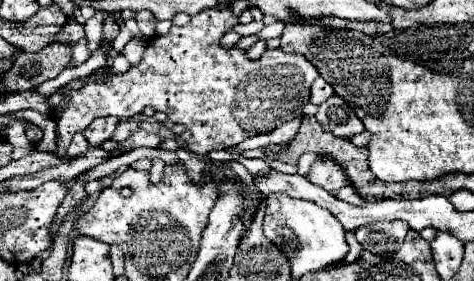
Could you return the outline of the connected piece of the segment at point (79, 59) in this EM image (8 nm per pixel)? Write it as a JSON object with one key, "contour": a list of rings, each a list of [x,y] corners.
{"contour":[[[85,38],[79,40],[79,42],[75,42],[71,48],[73,48],[73,58],[71,58],[71,62],[67,64],[67,68],[73,68],[73,66],[83,64],[83,62],[91,56],[91,52],[87,50],[87,42],[85,42]]]}

